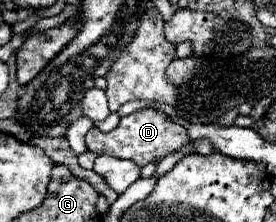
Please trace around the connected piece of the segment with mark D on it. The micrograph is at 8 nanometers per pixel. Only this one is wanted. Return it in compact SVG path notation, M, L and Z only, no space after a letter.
M145 107L145 109L139 109L131 115L127 115L127 117L121 117L119 125L109 133L103 133L101 129L93 127L93 129L89 129L85 139L87 139L87 149L91 153L105 153L105 155L111 155L117 159L131 159L141 167L147 165L149 161L153 161L155 157L163 159L165 155L169 155L169 153L177 151L179 147L183 147L185 143L189 143L185 127L171 121L157 107Z

